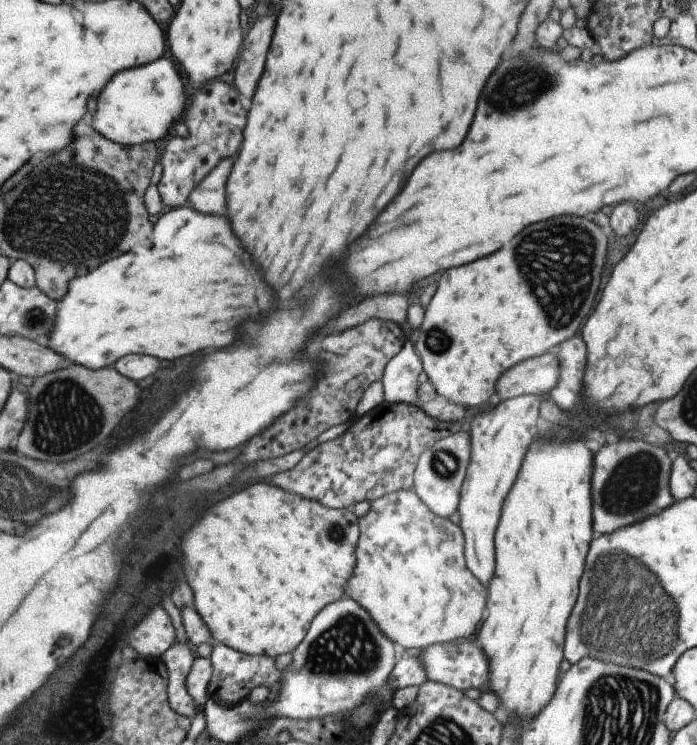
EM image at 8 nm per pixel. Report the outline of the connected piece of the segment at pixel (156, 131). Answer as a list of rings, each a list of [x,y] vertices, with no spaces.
[[[161,57],[151,64],[113,74],[107,86],[103,86],[96,96],[91,126],[103,138],[123,146],[157,142],[163,140],[168,130],[183,119],[188,100],[189,96],[184,92],[181,78],[173,64]]]

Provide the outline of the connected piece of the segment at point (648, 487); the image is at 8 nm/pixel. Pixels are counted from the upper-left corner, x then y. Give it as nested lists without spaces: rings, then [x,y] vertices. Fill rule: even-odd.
[[[635,439],[619,440],[603,446],[593,456],[591,476],[591,514],[593,530],[610,534],[623,526],[639,522],[675,502],[669,494],[670,461],[662,447]]]

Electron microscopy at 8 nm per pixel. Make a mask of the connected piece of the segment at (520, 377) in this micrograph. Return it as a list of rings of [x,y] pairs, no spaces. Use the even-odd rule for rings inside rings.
[[[553,350],[519,362],[495,382],[495,395],[510,399],[521,395],[537,394],[547,397],[559,380],[559,362]]]

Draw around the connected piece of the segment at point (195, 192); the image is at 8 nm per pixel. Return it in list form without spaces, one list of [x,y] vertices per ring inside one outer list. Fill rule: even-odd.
[[[220,160],[213,170],[191,190],[186,204],[189,204],[193,210],[199,210],[201,214],[217,214],[221,204],[221,216],[223,216],[225,212],[223,186],[225,186],[229,168],[231,168],[229,160]]]

